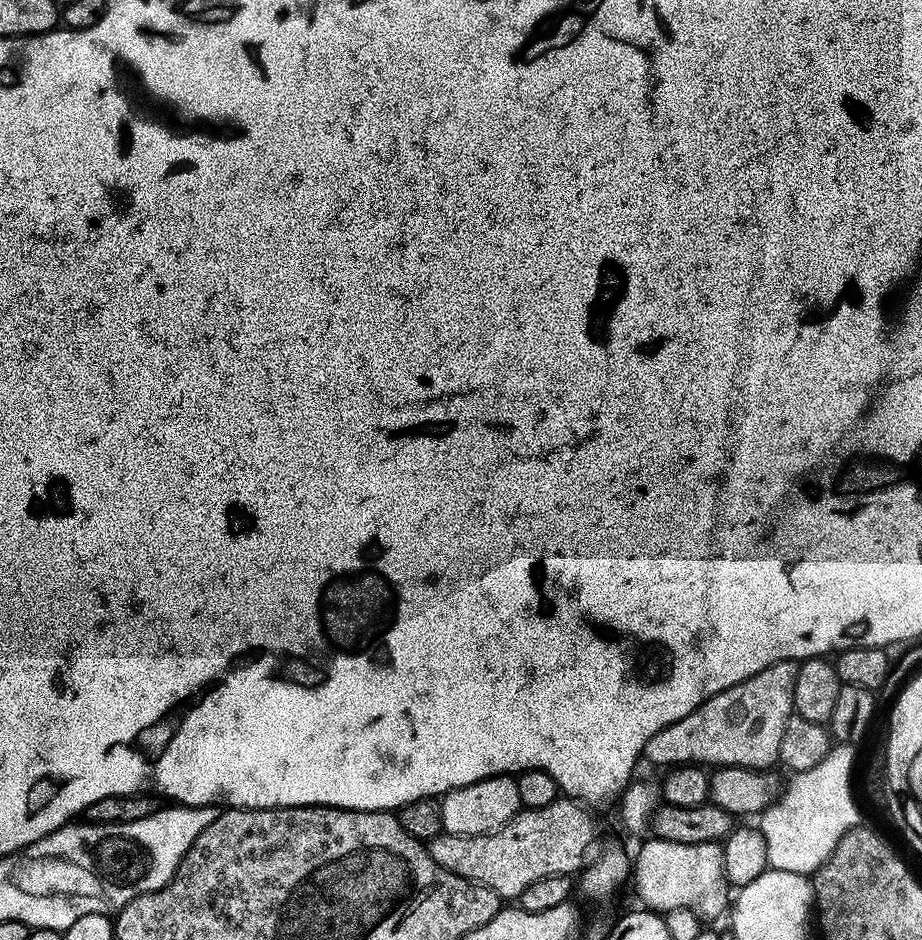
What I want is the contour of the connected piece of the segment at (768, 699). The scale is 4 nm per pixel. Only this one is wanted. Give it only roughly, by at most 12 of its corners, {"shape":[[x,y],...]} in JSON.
{"shape":[[795,660],[714,694],[646,742],[645,761],[771,769]]}

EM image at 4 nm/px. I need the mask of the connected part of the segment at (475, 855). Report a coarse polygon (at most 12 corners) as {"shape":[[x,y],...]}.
{"shape":[[583,803],[524,808],[481,836],[443,831],[438,866],[512,902],[589,863]]}

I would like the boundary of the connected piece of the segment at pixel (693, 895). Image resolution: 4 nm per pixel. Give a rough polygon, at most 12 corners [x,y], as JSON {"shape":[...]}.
{"shape":[[648,838],[636,892],[661,914],[729,911],[719,843]]}

